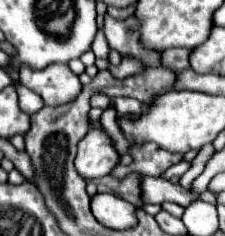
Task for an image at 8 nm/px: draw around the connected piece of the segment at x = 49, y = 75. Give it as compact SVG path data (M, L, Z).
M54 63L54 65L48 65L46 69L42 71L32 71L28 67L22 67L20 69L20 83L32 91L36 91L42 99L44 99L44 105L48 107L58 107L62 103L72 103L74 99L78 99L80 91L82 91L82 83L78 79L78 75L74 75L66 65L62 63Z

